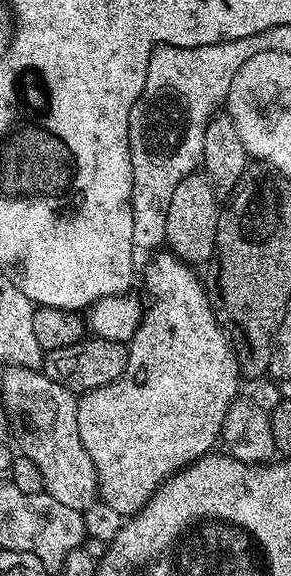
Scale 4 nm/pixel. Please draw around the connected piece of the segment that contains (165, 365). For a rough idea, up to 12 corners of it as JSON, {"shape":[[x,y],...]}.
{"shape":[[173,252],[124,374],[78,400],[123,518],[219,443],[238,360]]}

